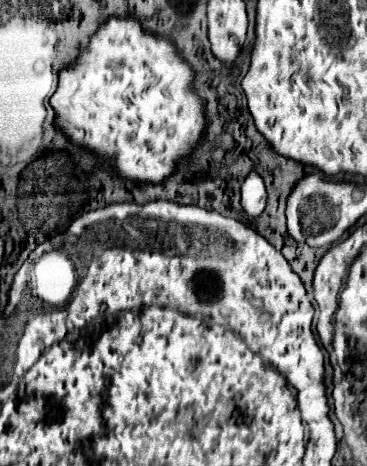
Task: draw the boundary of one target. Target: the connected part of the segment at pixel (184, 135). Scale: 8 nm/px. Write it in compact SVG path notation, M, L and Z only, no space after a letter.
M110 17L96 35L92 35L88 47L78 53L74 67L60 71L60 85L52 97L52 107L58 113L56 127L62 129L70 141L96 151L108 159L118 175L162 183L178 161L178 157L190 155L198 141L204 137L206 119L200 97L192 87L192 69L178 59L172 41L158 39L142 31L140 23L132 17Z

